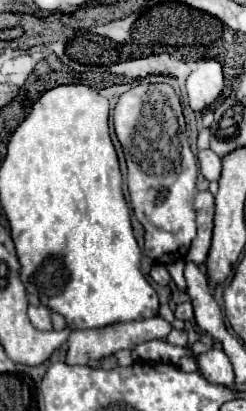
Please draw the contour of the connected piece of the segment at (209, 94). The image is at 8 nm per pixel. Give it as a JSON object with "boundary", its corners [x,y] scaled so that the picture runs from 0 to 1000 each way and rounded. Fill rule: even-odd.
{"boundary":[[[797,158],[756,192],[764,255],[780,270],[846,265],[911,217],[902,158]]]}

